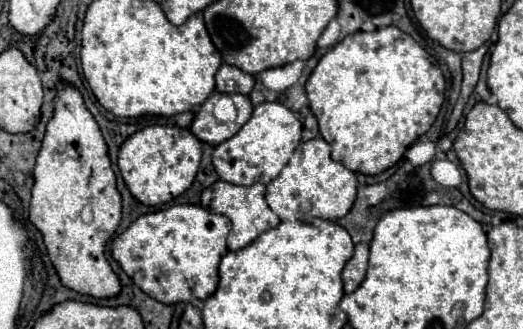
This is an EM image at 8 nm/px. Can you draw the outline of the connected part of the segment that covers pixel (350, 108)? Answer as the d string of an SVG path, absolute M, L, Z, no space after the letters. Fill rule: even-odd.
M396 27L346 35L318 61L306 83L310 109L320 123L322 137L332 145L334 161L364 175L382 173L402 159L404 151L436 121L444 91L440 67Z

